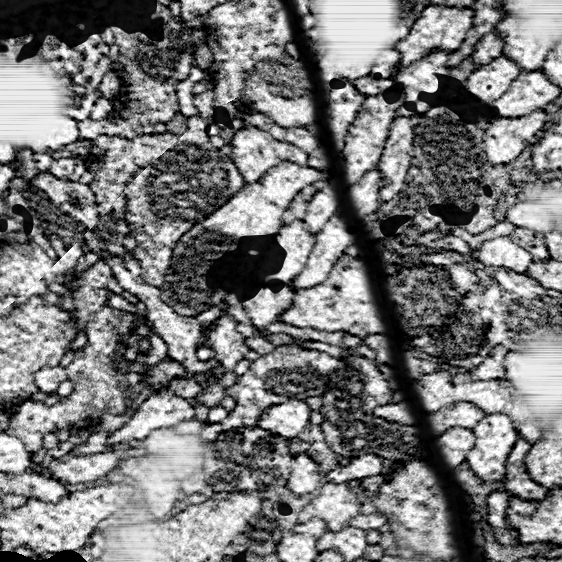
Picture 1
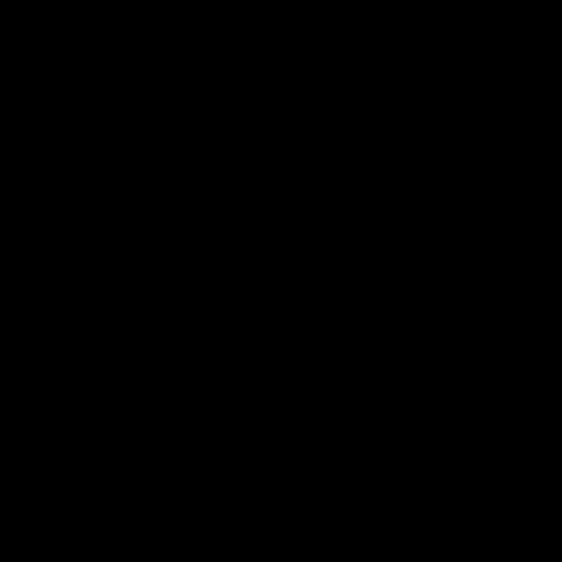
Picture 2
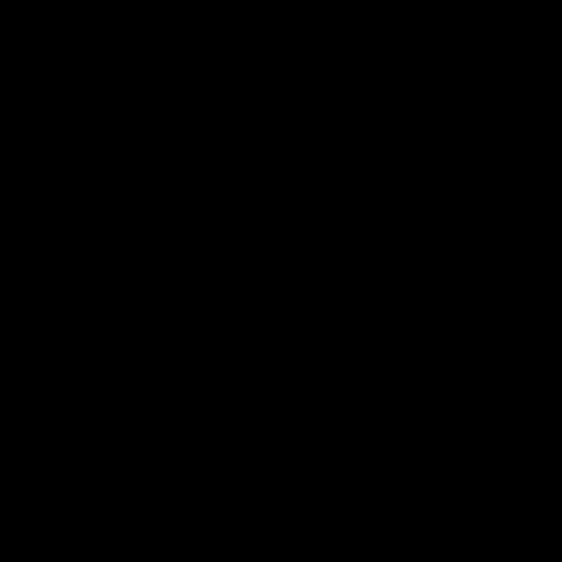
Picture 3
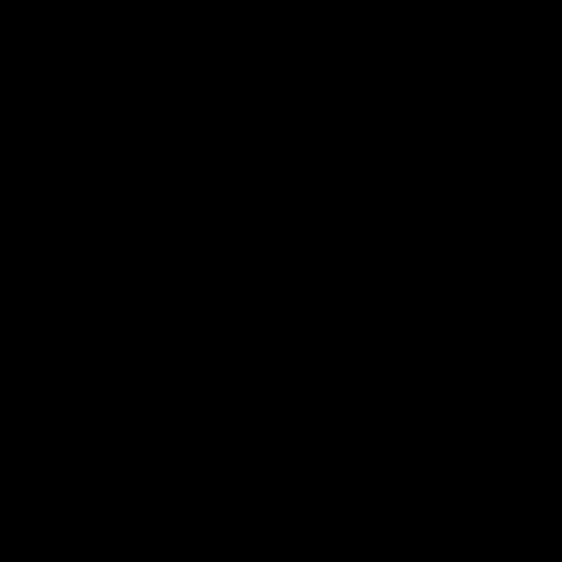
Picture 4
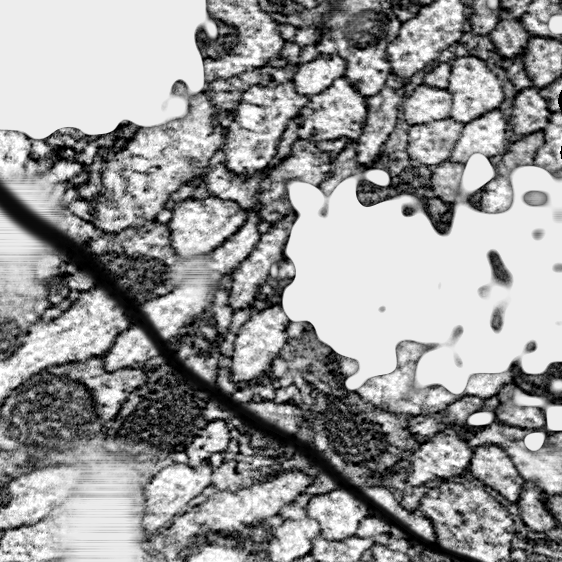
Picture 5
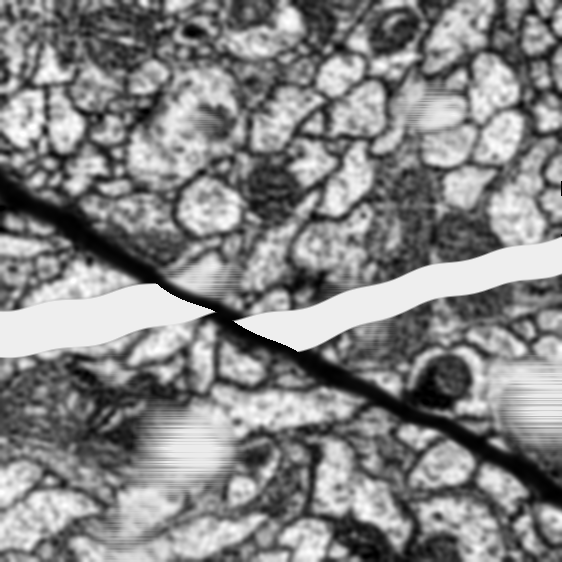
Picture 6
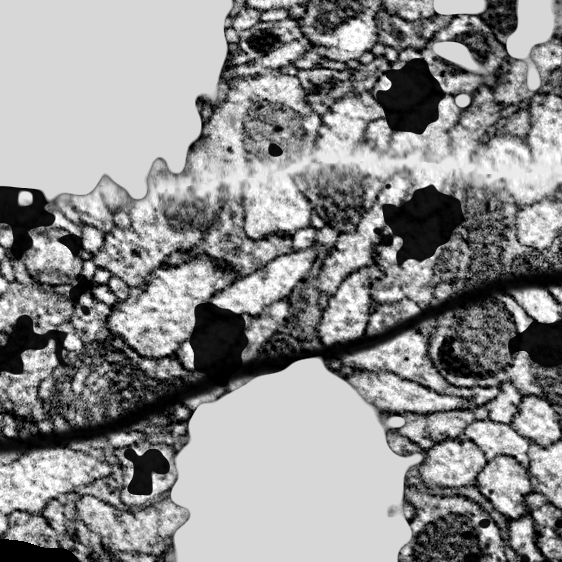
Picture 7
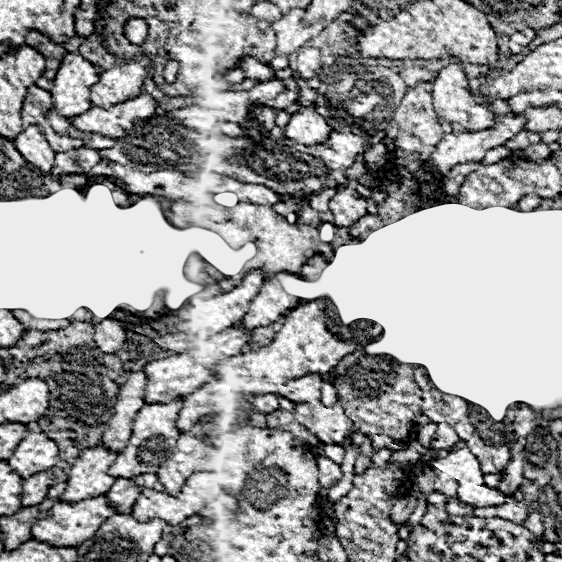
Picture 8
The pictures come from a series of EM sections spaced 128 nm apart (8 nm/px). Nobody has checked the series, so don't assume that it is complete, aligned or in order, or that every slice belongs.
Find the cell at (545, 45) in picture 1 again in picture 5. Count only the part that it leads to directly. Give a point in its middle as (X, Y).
(475, 90)

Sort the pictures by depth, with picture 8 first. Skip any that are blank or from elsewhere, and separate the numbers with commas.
8, 1, 7, 6, 5

